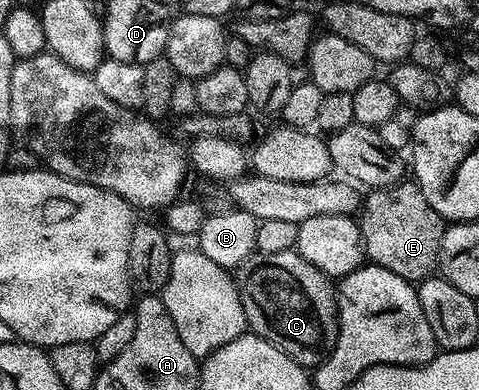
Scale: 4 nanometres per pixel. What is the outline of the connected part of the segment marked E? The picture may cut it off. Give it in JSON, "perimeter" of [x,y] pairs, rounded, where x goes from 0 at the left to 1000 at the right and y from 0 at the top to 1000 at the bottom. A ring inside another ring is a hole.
{"perimeter":[[[841,459],[829,474],[770,487],[752,526],[752,574],[756,636],[770,677],[802,685],[858,726],[879,726],[912,692],[919,613],[933,569],[902,541],[902,521],[885,510],[862,462]]]}

